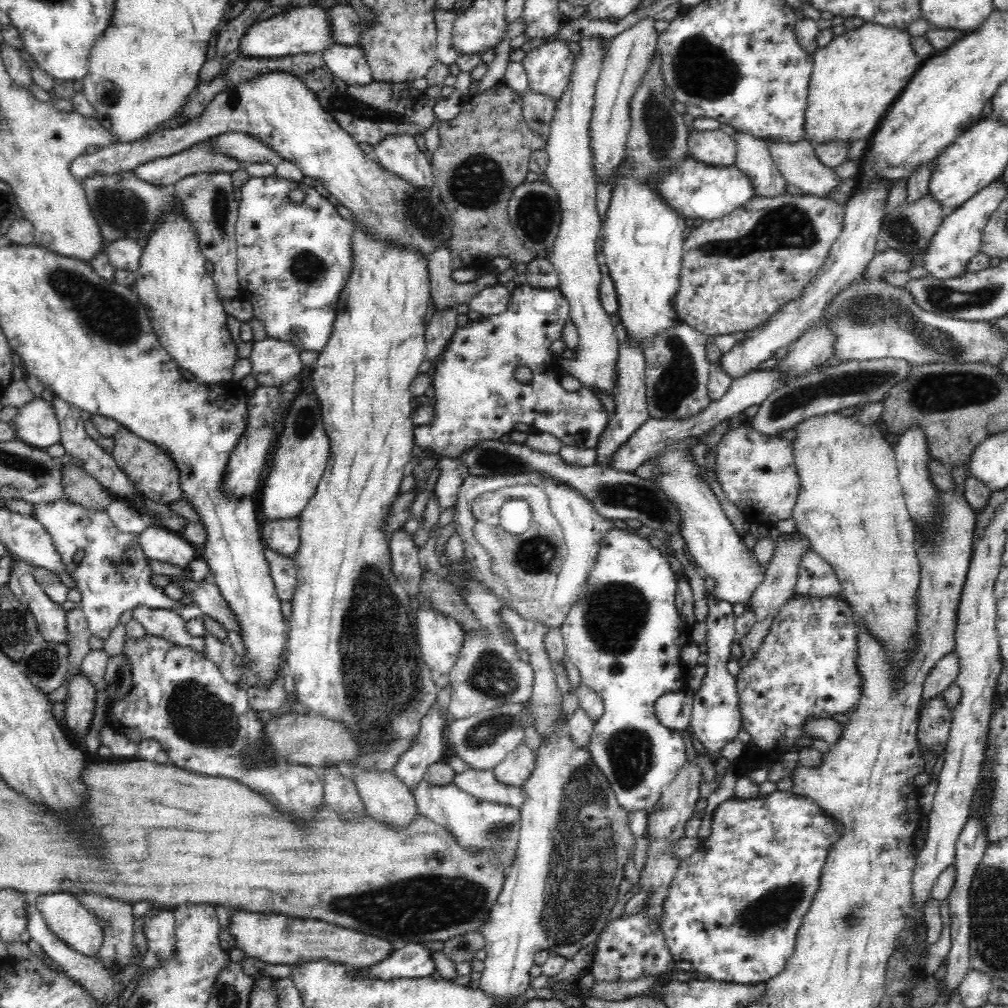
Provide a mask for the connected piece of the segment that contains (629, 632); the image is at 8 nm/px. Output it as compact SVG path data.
M614 527L602 538L597 557L595 558L594 568L590 571L587 579L586 588L584 588L579 600L571 606L567 617L562 623L561 633L563 634L565 644L565 654L572 661L572 664L578 668L581 682L600 695L605 708L603 715L595 722L589 746L587 747L588 753L590 753L590 759L592 759L594 765L598 766L600 772L606 777L610 788L616 794L618 803L624 807L626 813L640 812L640 810L649 812L658 802L658 798L661 797L662 790L673 781L683 762L686 762L684 740L678 738L678 736L672 738L674 736L672 730L661 726L654 715L654 702L660 696L666 694L666 692L680 692L688 689L686 681L687 669L681 664L681 650L690 641L690 635L685 636L685 638L680 637L682 636L680 635L680 630L685 628L687 624L681 620L675 606L676 592L678 590L678 573L672 571L667 555L650 545L649 539L644 532L636 536L636 532L619 530Z

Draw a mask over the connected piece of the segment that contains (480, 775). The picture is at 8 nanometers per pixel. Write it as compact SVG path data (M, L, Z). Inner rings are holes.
M469 769L455 773L453 783L480 801L502 803L520 810L525 792L517 786L506 786L495 780L491 770Z

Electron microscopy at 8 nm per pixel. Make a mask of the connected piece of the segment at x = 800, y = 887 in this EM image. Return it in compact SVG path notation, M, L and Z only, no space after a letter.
M777 789L757 799L748 800L734 795L720 802L711 816L711 833L699 843L697 851L678 863L674 878L666 888L666 898L662 900L662 917L659 923L675 963L682 961L692 963L693 970L705 974L709 980L727 983L759 984L770 981L782 972L794 953L797 932L800 930L801 922L814 900L814 895L818 892L827 854L841 835L841 830L838 821L827 816L811 798L800 797L791 791Z

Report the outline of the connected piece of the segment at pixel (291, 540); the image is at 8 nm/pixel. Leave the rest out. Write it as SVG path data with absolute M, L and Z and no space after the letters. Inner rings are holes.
M299 519L267 521L261 524L264 545L278 554L294 558L299 546Z

